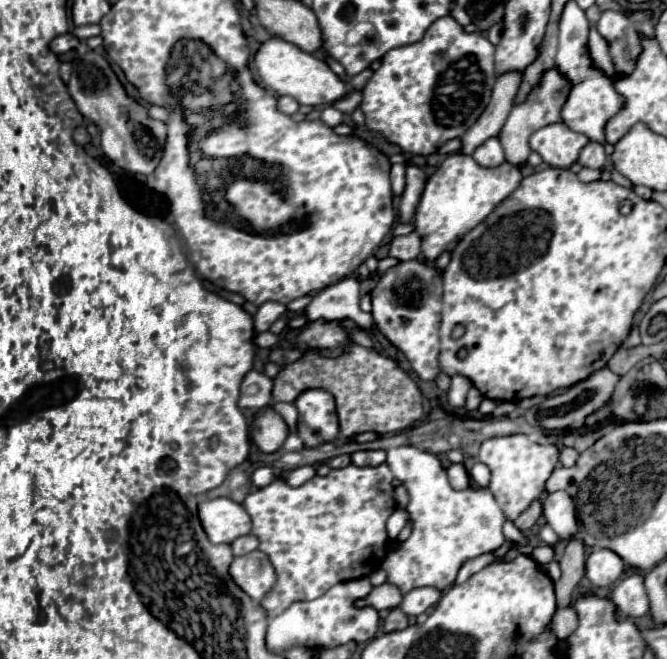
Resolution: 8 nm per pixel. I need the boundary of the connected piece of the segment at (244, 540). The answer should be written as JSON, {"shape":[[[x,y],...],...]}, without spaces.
{"shape":[[[253,534],[241,536],[241,538],[237,538],[237,540],[231,544],[231,548],[233,548],[233,554],[235,554],[235,556],[245,556],[245,554],[253,552],[257,546],[259,546],[259,540],[257,540]]]}

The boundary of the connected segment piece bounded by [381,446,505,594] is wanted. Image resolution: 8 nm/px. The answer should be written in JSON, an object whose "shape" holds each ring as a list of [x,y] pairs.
{"shape":[[[415,446],[387,450],[385,464],[389,464],[393,476],[407,488],[409,502],[405,512],[409,514],[409,522],[413,526],[411,536],[401,542],[395,552],[389,552],[381,564],[387,572],[387,582],[397,586],[401,594],[419,586],[447,590],[453,586],[459,568],[467,560],[493,552],[503,544],[505,536],[501,526],[505,516],[487,488],[469,486],[459,492],[453,490],[441,460],[435,454],[423,452]]]}

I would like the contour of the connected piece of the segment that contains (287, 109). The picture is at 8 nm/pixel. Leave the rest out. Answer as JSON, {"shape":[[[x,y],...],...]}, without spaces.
{"shape":[[[281,96],[281,98],[277,100],[277,108],[279,108],[283,114],[295,114],[297,108],[299,108],[299,104],[297,104],[291,96]]]}

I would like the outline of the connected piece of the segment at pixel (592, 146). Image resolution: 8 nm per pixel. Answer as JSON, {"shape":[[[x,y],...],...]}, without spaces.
{"shape":[[[589,142],[583,150],[581,150],[581,156],[579,156],[579,164],[585,166],[585,168],[597,168],[601,170],[607,162],[607,154],[603,150],[601,144],[597,142]]]}

